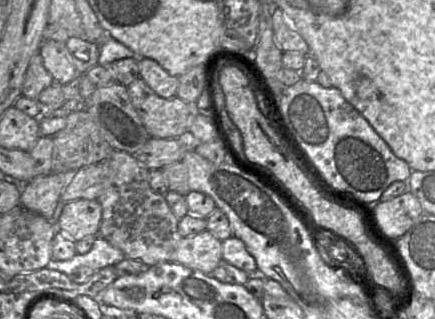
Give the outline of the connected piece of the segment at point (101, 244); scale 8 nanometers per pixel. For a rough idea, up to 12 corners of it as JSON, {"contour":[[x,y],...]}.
{"contour":[[101,236],[91,250],[68,260],[52,259],[46,268],[67,275],[79,267],[95,271],[115,266],[124,253]]}

